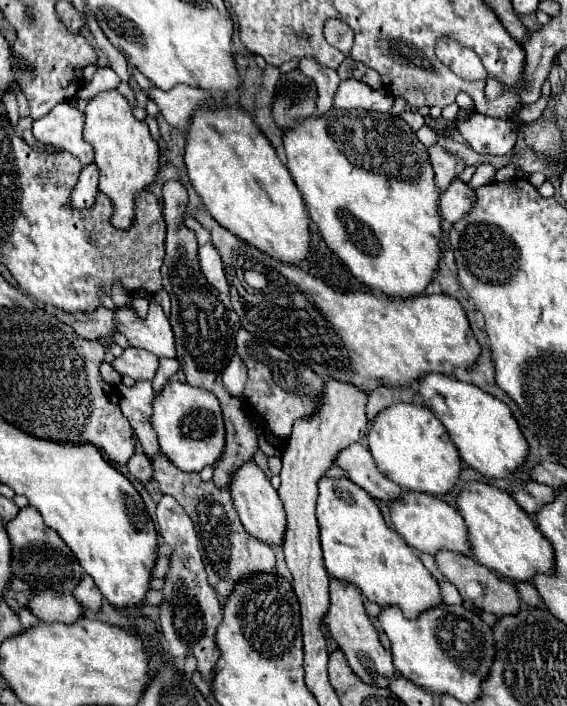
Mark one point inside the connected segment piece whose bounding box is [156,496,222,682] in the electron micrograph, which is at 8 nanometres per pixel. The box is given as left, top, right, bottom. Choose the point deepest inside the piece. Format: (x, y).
(190, 613)

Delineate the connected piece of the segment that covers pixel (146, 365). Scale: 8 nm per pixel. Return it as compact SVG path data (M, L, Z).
M126 348L124 354L112 362L112 366L122 376L132 376L134 380L152 380L158 370L158 358L148 350Z

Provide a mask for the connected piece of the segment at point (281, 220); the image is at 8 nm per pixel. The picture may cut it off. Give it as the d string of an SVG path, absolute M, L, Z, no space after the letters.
M228 104L212 112L206 106L198 110L188 130L184 162L192 186L222 228L284 264L298 266L310 258L310 216L302 194L246 112Z

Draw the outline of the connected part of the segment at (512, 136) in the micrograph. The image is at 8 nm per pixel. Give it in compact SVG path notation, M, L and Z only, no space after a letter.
M474 114L470 120L460 120L458 130L472 150L492 156L508 154L518 138L518 126L514 120L486 118L482 114Z

